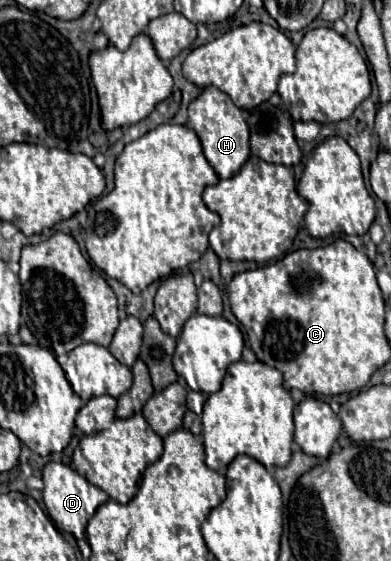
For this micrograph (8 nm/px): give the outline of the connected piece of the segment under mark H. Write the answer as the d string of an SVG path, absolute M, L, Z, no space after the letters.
M215 86L203 88L203 92L189 104L189 126L195 130L203 144L203 154L215 168L219 178L231 178L249 158L249 128L241 116L241 110L233 100Z

